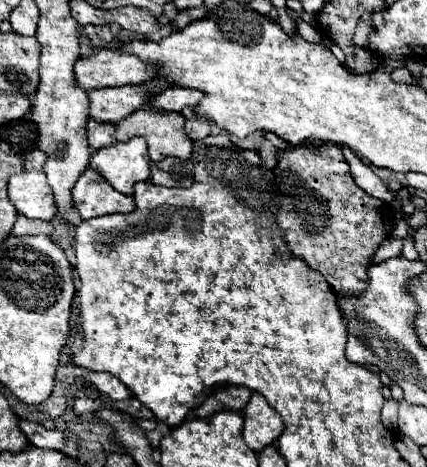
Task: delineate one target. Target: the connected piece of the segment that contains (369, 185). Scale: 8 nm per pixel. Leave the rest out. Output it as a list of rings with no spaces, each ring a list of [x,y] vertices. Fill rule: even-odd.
[[[343,147],[343,155],[351,167],[351,175],[355,179],[355,183],[367,191],[369,195],[385,201],[385,203],[391,203],[393,201],[393,193],[385,187],[385,183],[371,171],[371,167],[367,167],[349,147]]]

